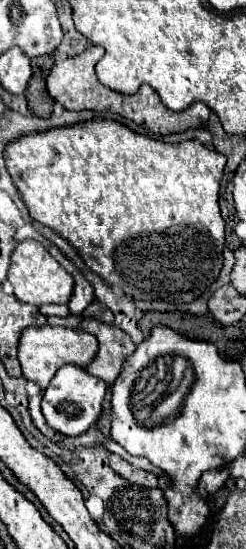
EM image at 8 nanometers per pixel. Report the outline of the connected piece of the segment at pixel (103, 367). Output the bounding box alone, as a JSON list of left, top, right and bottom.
[80,317,136,385]

